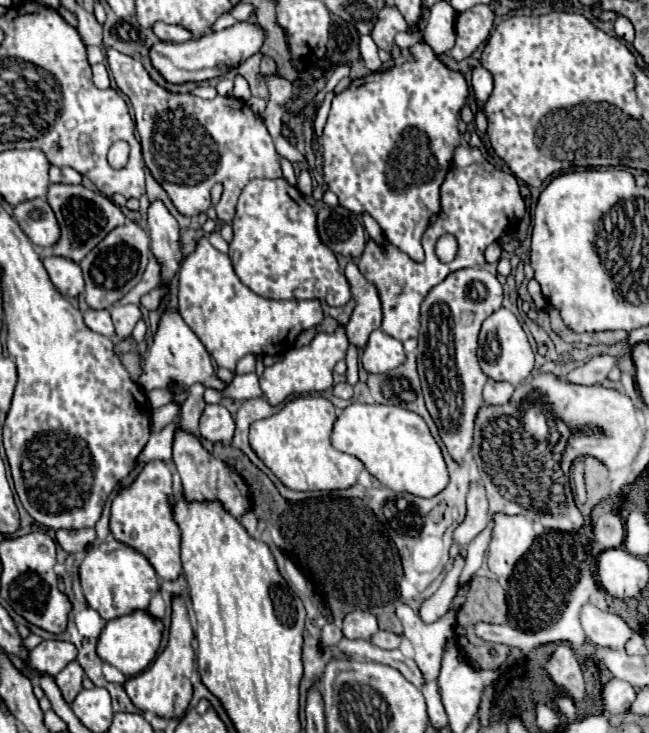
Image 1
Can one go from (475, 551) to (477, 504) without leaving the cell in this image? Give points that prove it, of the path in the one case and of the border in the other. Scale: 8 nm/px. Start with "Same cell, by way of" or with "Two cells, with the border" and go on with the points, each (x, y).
Two cells, with the border (463, 549), (480, 532), (484, 531), (490, 518)

